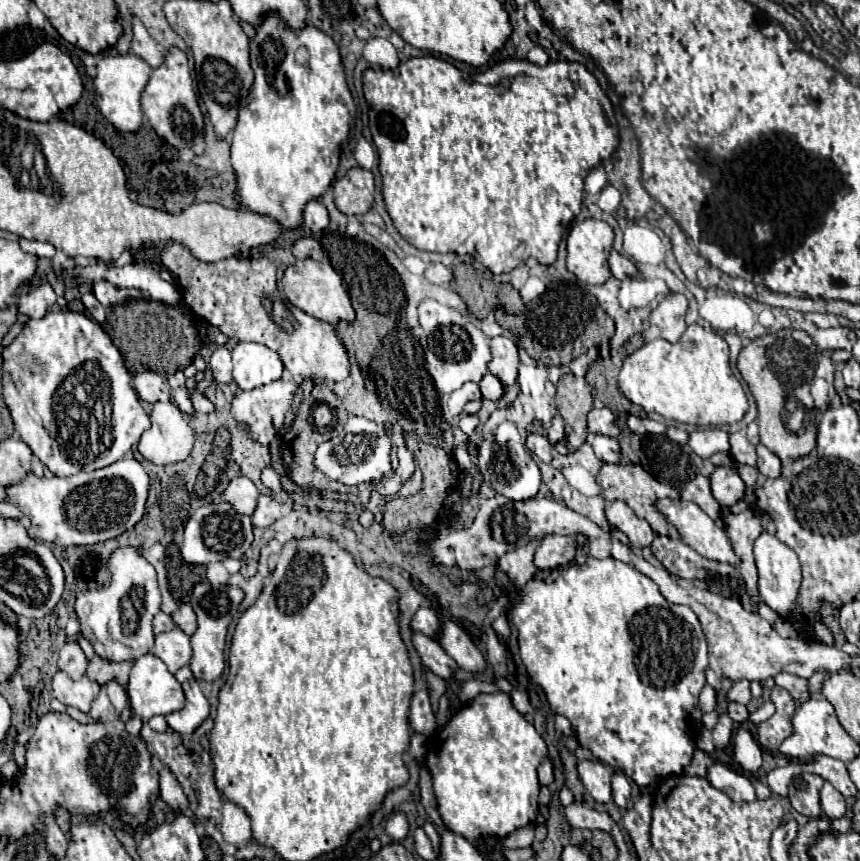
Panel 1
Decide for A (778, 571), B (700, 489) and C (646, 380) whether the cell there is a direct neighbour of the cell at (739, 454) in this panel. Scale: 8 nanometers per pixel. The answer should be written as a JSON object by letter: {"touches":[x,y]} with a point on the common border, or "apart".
{"A":"apart","B":"apart","C":{"touches":[736,431]}}

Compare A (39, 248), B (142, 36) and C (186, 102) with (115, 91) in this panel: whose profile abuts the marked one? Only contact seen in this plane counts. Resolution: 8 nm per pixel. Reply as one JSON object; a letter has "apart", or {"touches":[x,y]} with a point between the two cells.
{"A":"apart","B":{"touches":[143,59]},"C":{"touches":[141,94]}}

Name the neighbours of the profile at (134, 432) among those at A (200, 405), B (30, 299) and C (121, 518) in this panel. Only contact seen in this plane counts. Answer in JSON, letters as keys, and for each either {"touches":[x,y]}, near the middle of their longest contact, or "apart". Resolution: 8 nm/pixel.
{"A":"apart","B":{"touches":[39,318]},"C":{"touches":[93,470]}}

